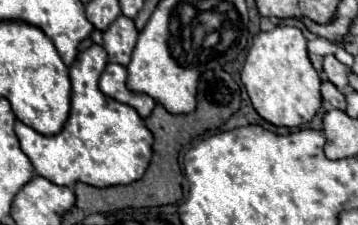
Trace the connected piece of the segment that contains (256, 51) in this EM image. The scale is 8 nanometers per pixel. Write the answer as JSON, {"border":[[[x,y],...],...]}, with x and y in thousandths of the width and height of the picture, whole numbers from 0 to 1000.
{"border":[[[779,111],[763,138],[723,138],[707,164],[707,200],[673,316],[673,360],[690,387],[718,502],[763,556],[841,564],[874,529],[902,458],[891,413],[897,351],[858,253],[852,200],[858,173],[841,129],[807,111]]]}

